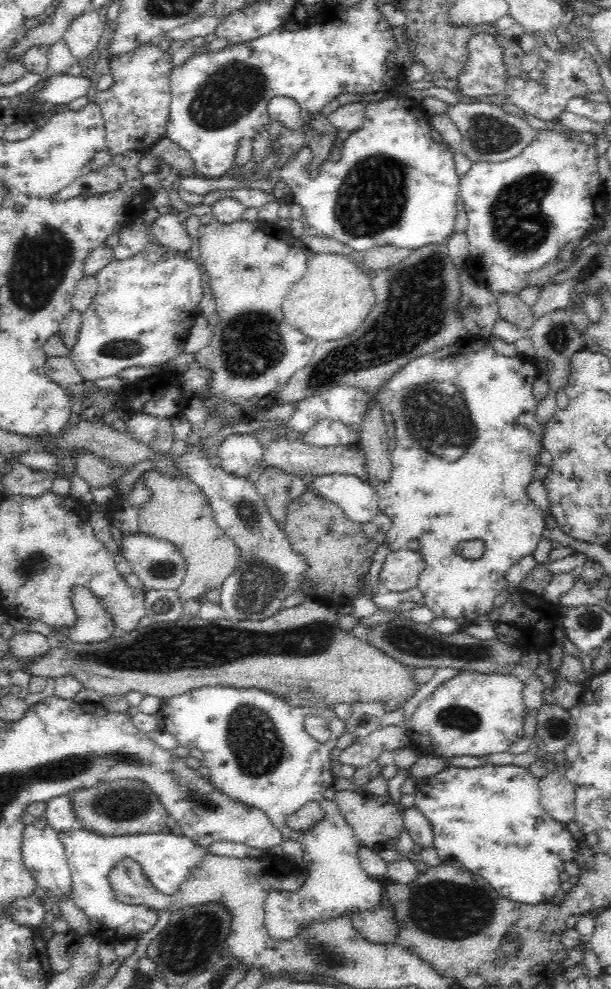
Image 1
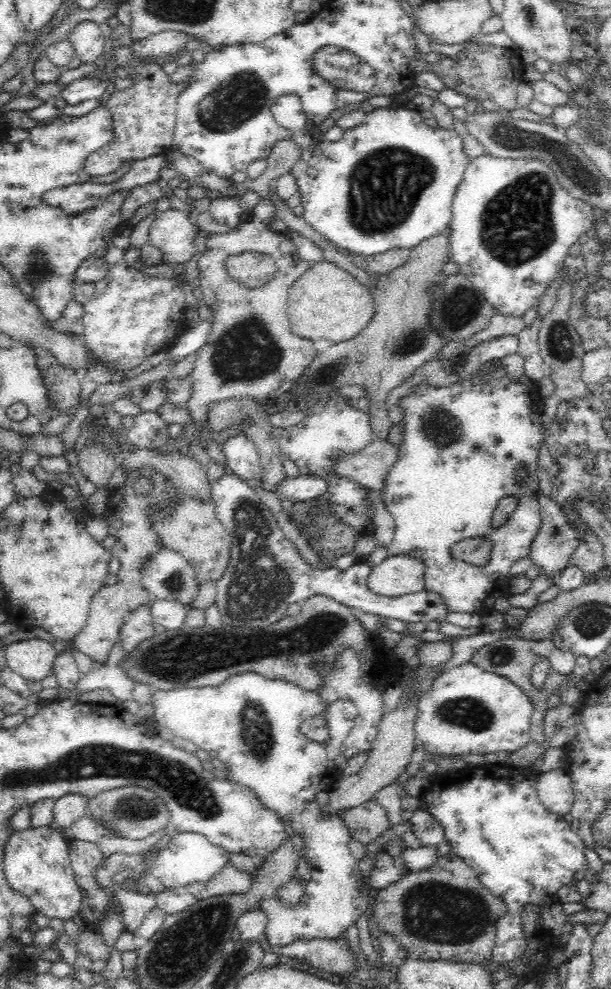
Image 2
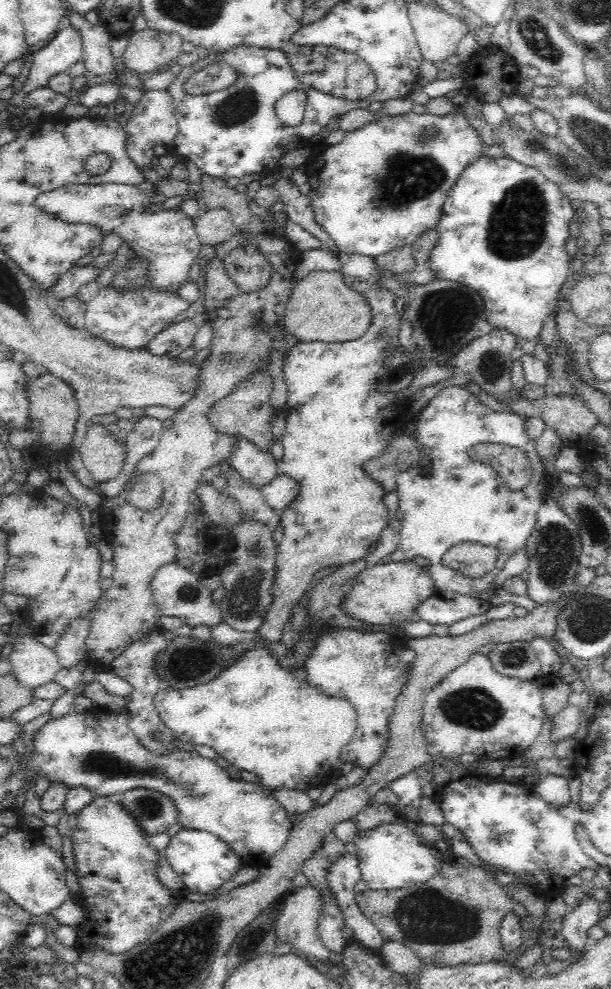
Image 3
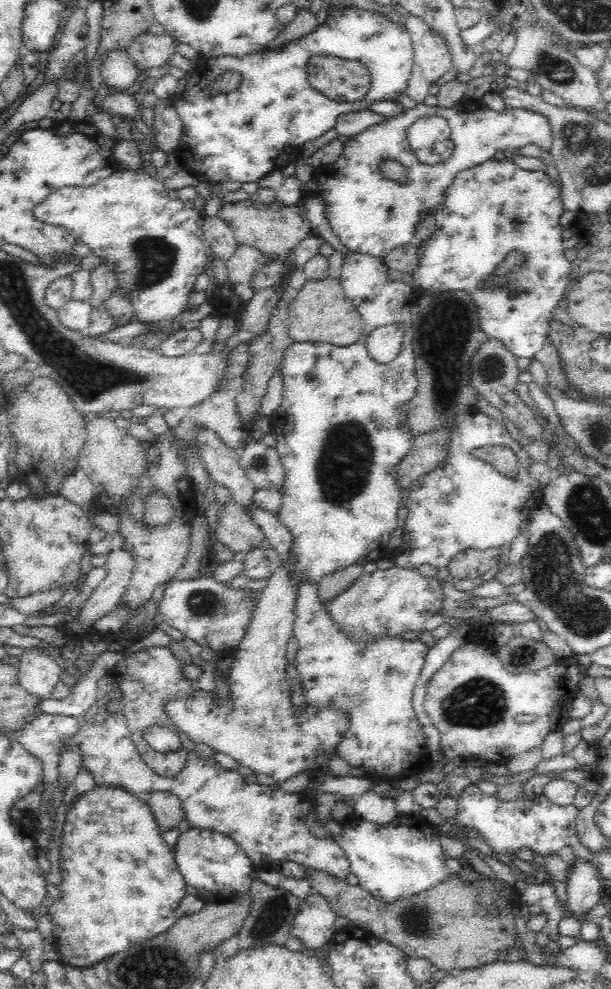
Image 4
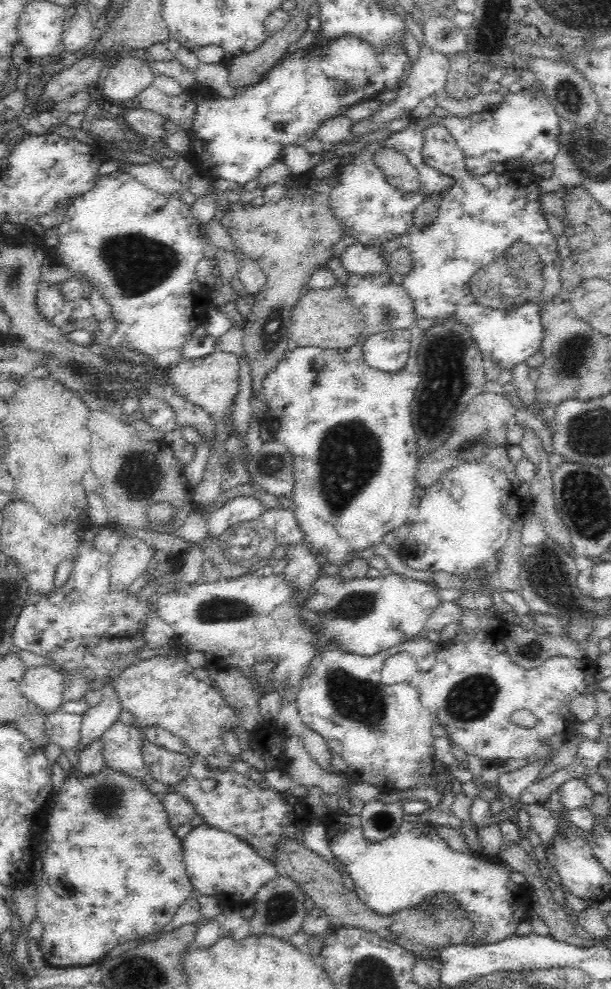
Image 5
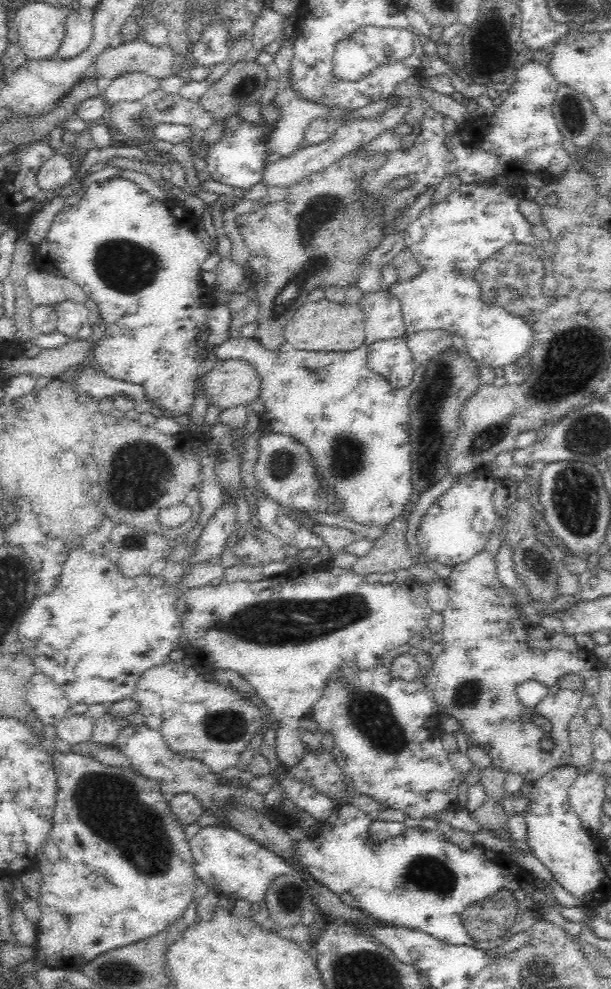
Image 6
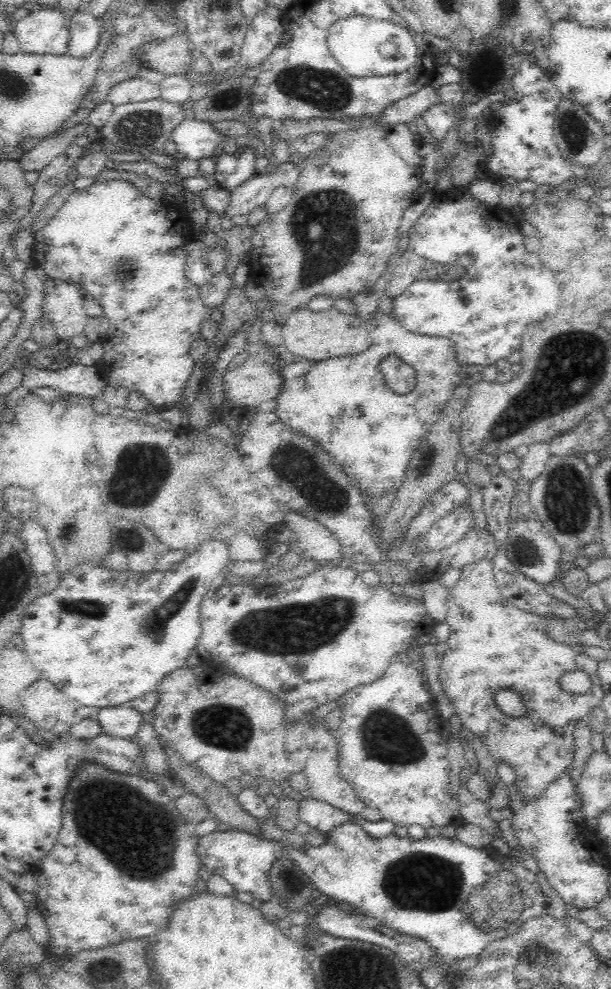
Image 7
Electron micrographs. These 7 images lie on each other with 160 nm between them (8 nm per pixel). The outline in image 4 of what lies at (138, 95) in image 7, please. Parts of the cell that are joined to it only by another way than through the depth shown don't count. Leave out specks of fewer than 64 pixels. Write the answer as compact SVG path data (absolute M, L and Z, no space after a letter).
M126 51L107 52L102 64L103 82L112 88L118 89L119 92L125 92L132 87L137 81L139 74L142 73L140 68L134 65L134 61Z

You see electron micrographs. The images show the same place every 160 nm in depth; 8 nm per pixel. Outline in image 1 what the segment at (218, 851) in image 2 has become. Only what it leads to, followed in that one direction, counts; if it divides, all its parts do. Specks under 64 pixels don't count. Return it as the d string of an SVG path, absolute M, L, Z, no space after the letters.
M79 826L58 833L59 839L65 846L68 864L71 868L73 901L84 910L89 920L89 933L100 942L108 940L126 940L128 936L138 936L148 932L158 920L158 911L148 905L135 905L132 902L124 904L116 900L114 889L109 881L109 872L124 858L130 858L140 865L146 880L152 883L154 889L162 894L175 896L180 885L189 877L189 874L211 853L210 847L200 846L191 836L174 835L173 833L135 834L135 835L99 835L87 831Z

